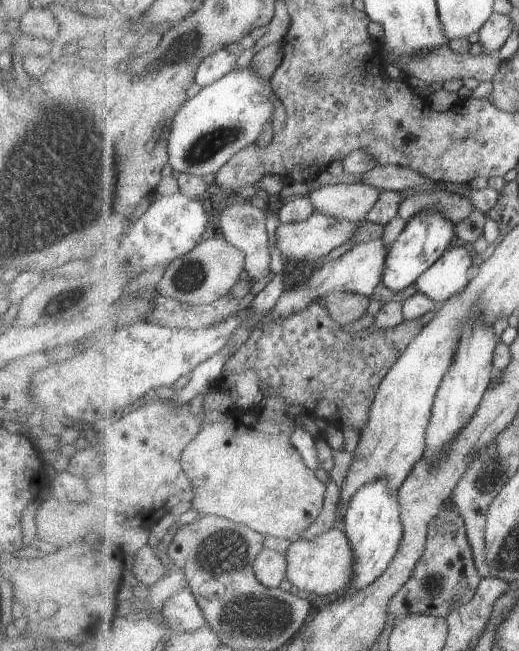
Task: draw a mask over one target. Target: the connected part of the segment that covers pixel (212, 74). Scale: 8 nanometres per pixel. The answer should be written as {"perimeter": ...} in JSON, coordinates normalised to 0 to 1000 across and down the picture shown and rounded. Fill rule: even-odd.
{"perimeter":[[[441,74],[399,86],[378,112],[378,127],[391,135],[428,123],[453,108],[457,89],[459,81]]]}

